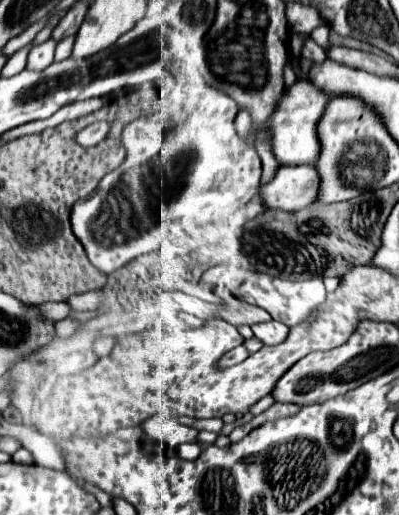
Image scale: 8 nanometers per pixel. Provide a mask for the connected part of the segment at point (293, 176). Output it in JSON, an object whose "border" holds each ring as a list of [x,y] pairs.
{"border":[[[281,165],[275,179],[259,191],[263,203],[271,209],[299,211],[317,201],[319,173],[313,165]]]}

